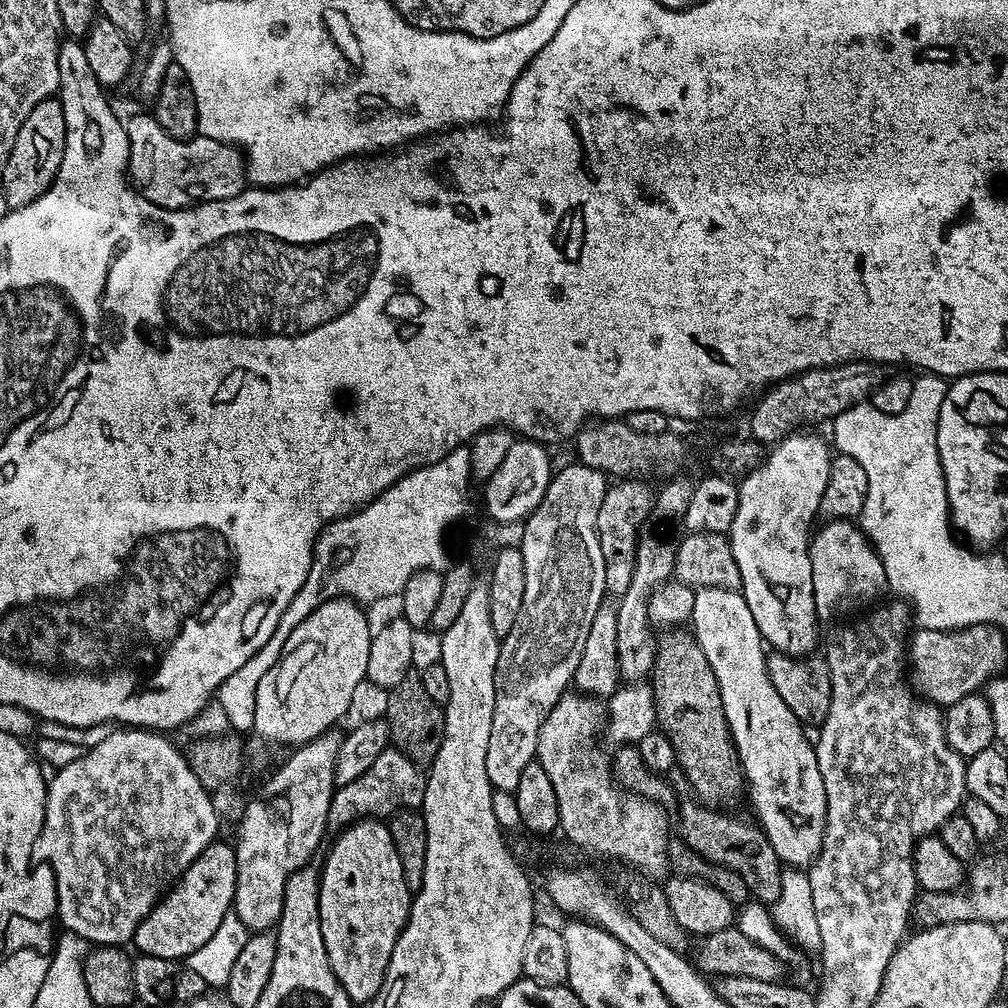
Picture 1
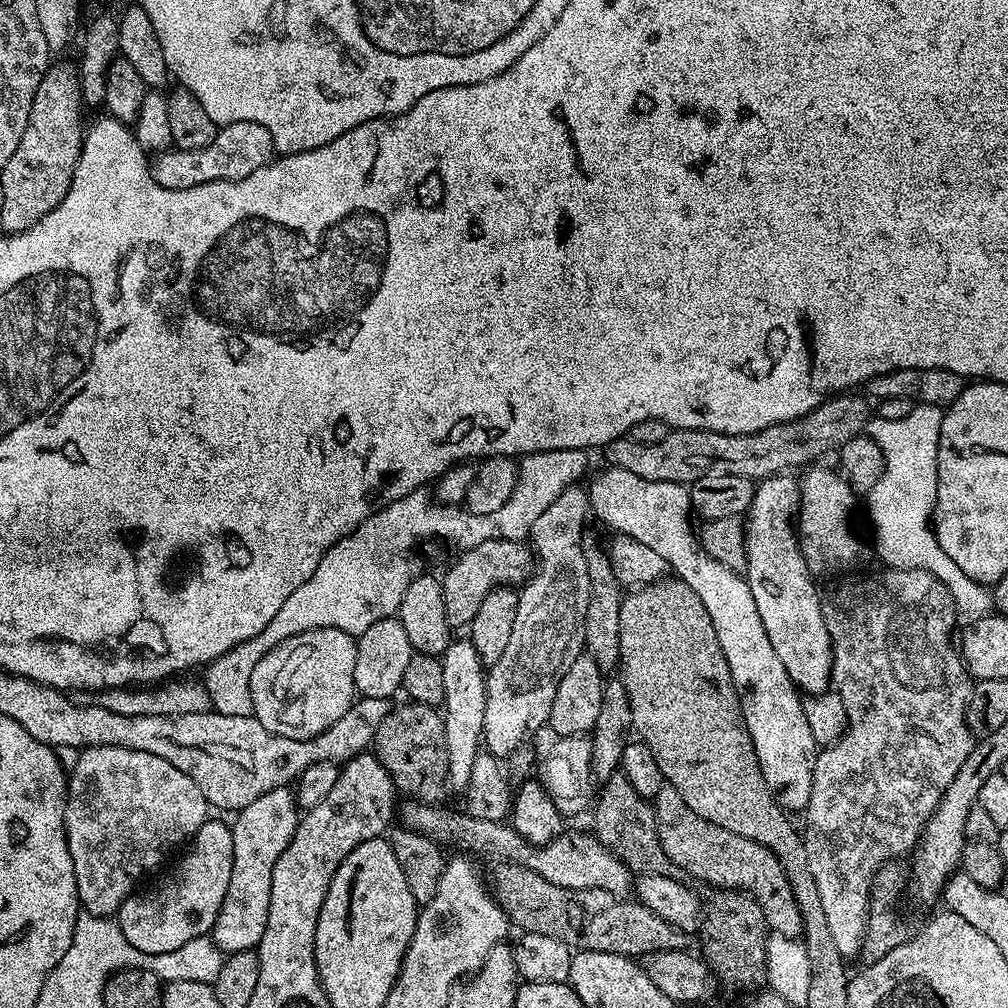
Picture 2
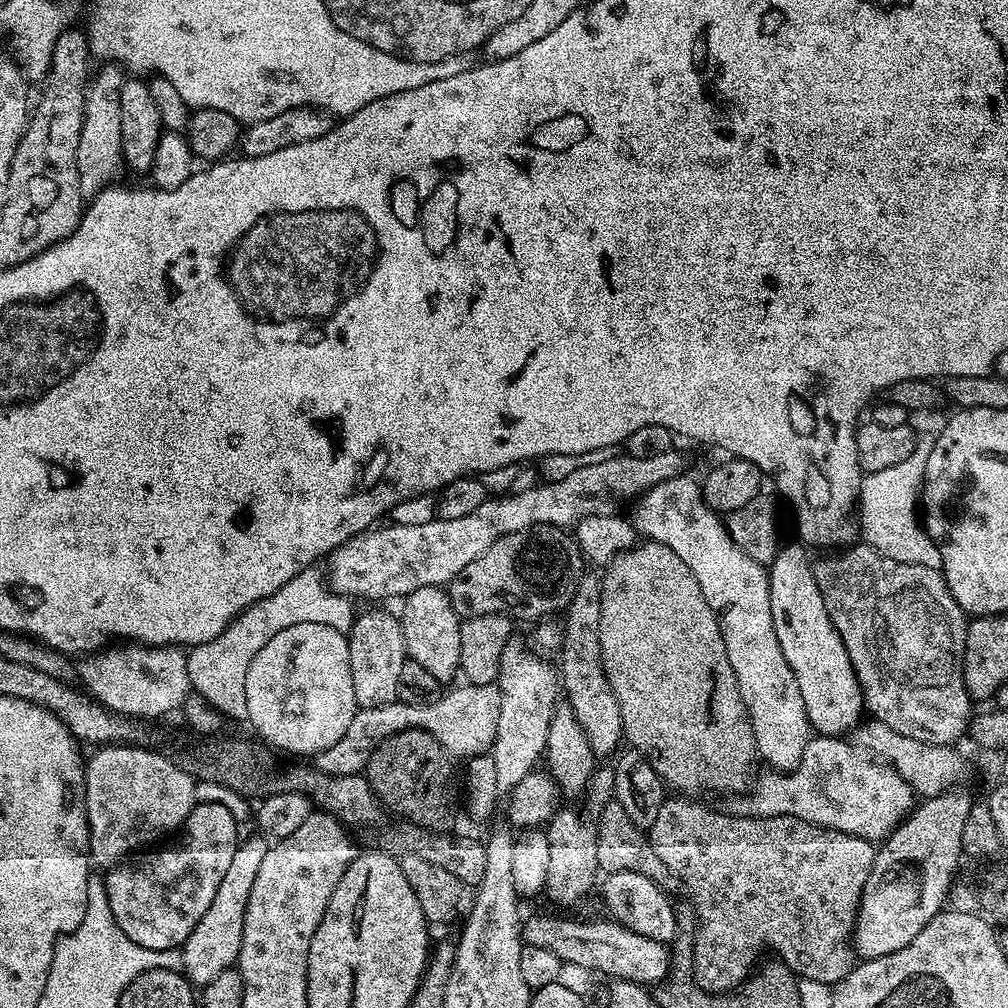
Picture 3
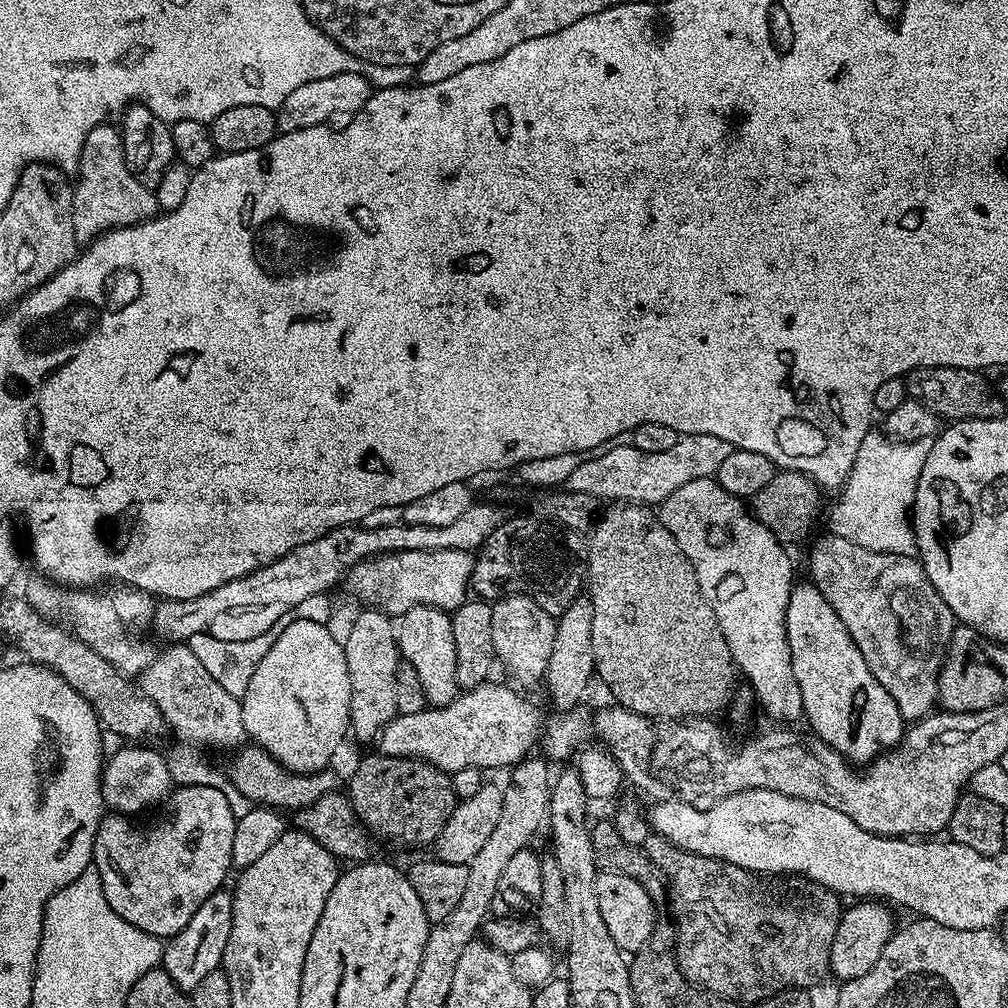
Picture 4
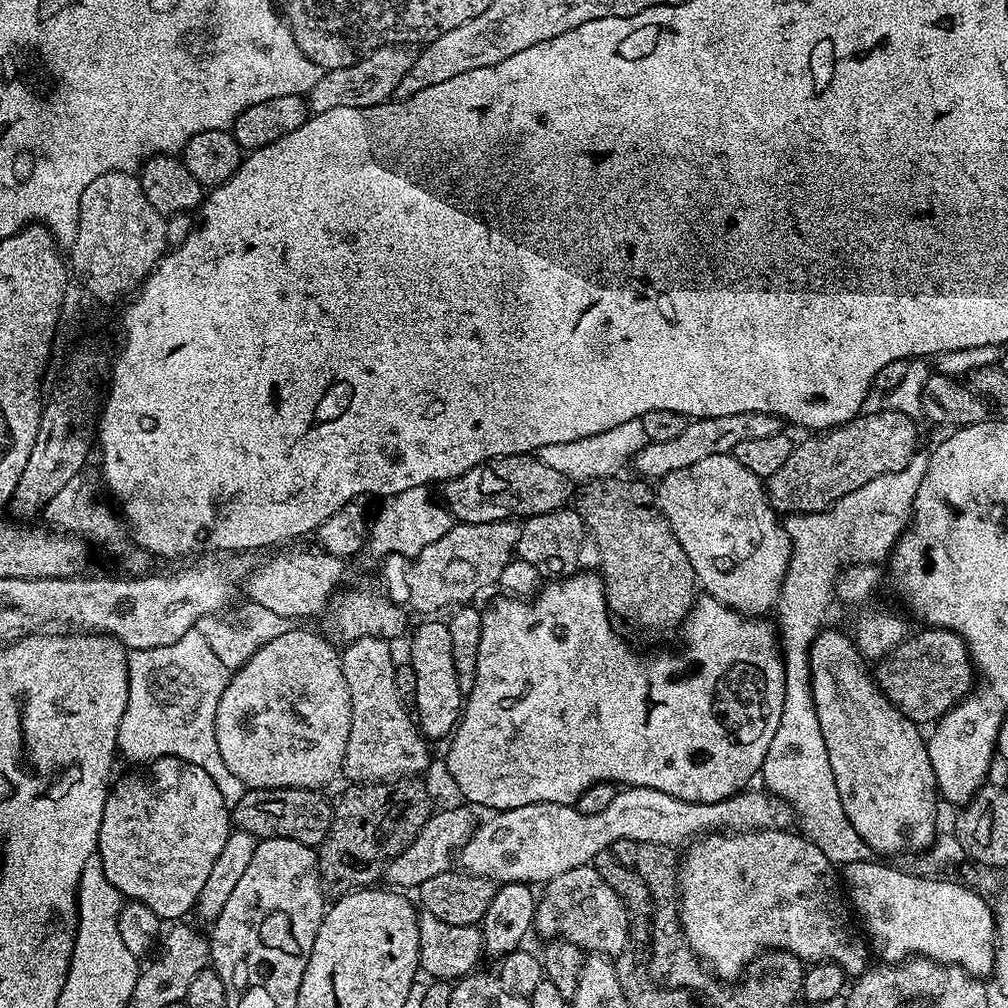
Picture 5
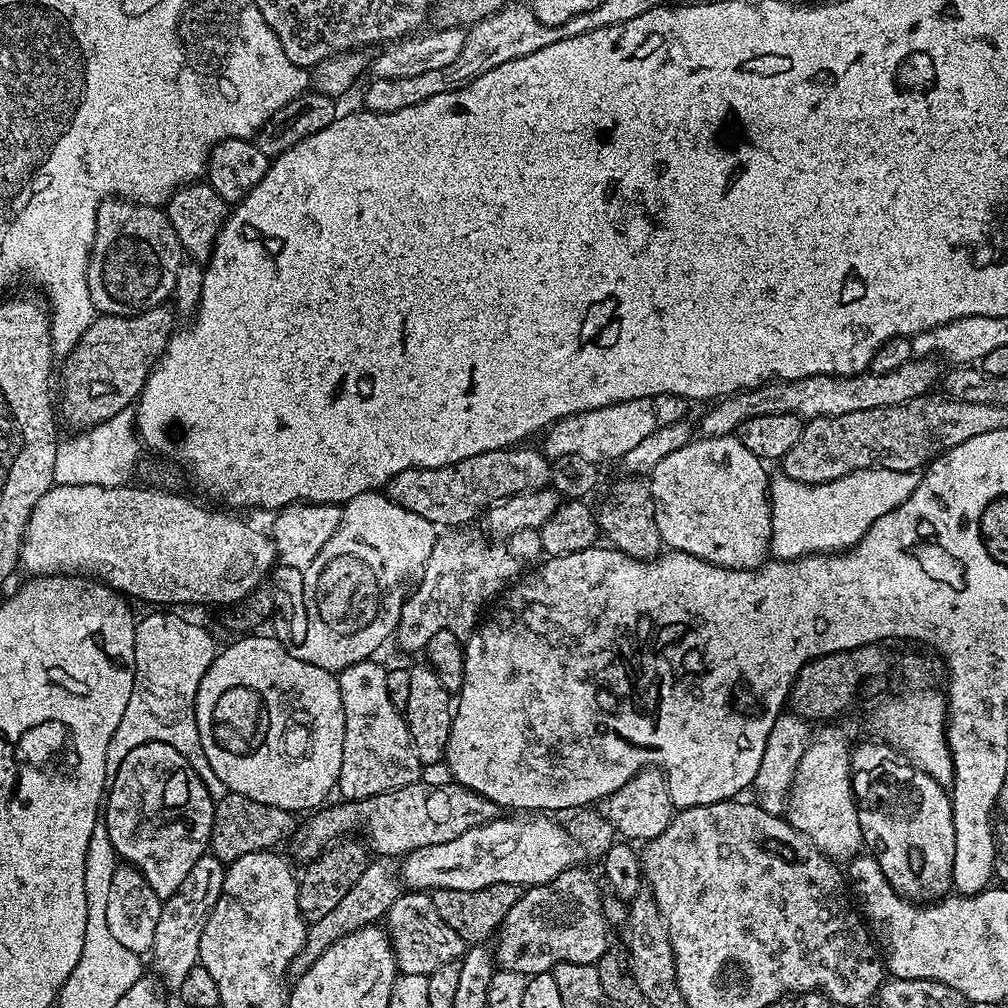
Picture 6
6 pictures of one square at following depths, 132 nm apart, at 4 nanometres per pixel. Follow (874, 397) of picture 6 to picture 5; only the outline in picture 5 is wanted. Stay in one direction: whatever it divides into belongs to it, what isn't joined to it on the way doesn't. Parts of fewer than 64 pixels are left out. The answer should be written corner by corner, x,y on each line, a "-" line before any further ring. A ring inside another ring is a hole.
730,414
722,418
706,418
701,416
693,419
671,442
647,443
636,455
634,468
644,478
659,478
674,470
686,470
686,466
694,466
694,462
702,462
702,458
710,458
710,454
731,454
738,442
747,442
749,438
770,438
782,432
782,421
779,416
770,414

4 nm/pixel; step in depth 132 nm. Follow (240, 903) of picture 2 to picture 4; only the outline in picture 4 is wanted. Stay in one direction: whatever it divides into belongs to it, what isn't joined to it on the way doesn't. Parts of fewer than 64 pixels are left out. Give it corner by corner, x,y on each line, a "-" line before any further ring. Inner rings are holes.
221,890
210,894
198,910
194,910
194,918
186,922
186,926
179,934
167,941
164,949
162,967
170,974
170,978
183,992
189,994
206,978
206,974
217,971
221,967
226,942
230,938
230,922
232,921
231,891

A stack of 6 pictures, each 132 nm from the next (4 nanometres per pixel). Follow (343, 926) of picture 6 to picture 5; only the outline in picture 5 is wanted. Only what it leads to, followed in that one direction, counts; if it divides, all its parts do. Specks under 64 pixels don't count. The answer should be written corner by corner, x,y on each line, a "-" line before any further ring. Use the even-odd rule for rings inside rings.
468,806
463,807
448,808
445,812
433,811
426,826
422,826
418,838
414,838
414,842
410,842
410,846
406,846
406,850
398,854
398,858
394,858
388,864
388,869
384,871
383,879
389,880
387,883
393,889
419,890
422,882
427,882
429,878
435,878
437,874
449,871
453,867
454,857
472,836
478,824
478,820
472,817
473,809

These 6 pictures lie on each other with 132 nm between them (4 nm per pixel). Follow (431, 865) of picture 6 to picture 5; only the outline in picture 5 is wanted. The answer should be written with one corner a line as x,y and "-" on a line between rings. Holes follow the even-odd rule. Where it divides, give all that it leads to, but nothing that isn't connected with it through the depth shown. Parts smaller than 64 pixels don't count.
625,787
617,791
614,802
606,806
598,814
582,814
570,804
531,804
510,808
507,812
496,812
493,820
488,820
473,831
458,853
458,864
463,871
471,876
481,876
500,884
526,884
529,886
543,885
549,880
558,878
558,874
566,874
566,870
577,868
583,864
591,864
599,852
611,849
618,838
630,838
640,844
671,844
683,845
705,834
728,832
754,832
761,828
779,828
793,823
794,813
789,804
779,800
777,796
765,794
763,791
745,790
726,798
722,802
699,804
686,802
682,798
674,798
670,794
662,794
662,790
649,788

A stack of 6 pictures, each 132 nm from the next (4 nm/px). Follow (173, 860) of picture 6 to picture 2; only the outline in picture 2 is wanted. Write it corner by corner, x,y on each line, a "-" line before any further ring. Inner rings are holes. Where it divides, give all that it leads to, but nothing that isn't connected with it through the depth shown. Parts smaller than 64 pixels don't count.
209,818
191,836
187,848
188,853
177,862
172,876
158,881
149,892
133,892
122,902
118,913
120,929
122,934
126,934
126,942
130,942
134,950
142,950
142,954
170,954
170,950
186,946
190,938
209,935
218,918
218,910
222,910
222,898
226,898
226,886
230,886
230,870
234,870
234,838
231,827
220,820

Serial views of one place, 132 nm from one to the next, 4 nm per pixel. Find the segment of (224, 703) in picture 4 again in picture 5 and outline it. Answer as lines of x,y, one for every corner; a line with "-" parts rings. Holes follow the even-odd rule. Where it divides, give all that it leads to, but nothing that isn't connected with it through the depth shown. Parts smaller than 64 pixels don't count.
196,629
187,631
169,646
133,648
128,653
128,698
126,713
119,723
116,747
119,755
124,756
136,766
151,763
158,757
176,757
200,766
206,774
214,778
224,801
231,808
244,797
244,783
228,770
218,751
217,712
218,702
231,680
231,671
218,659
210,643

